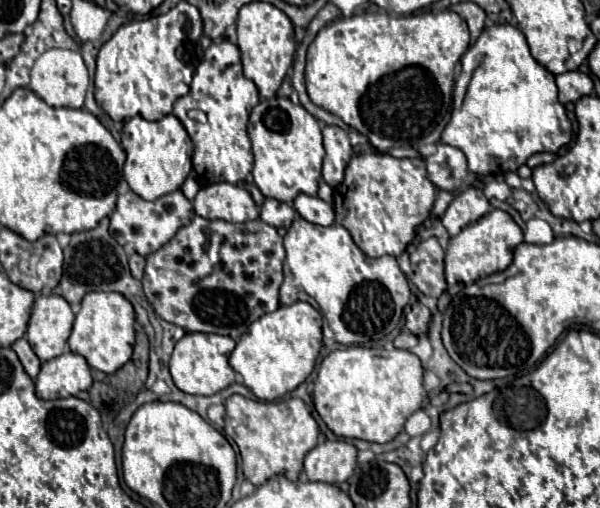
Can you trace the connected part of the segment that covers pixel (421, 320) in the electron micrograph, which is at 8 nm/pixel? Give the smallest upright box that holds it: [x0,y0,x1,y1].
[406,303,430,335]

